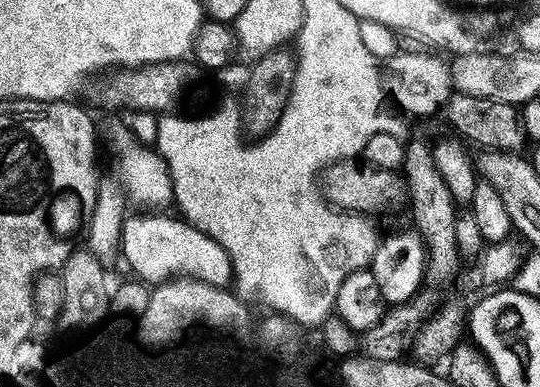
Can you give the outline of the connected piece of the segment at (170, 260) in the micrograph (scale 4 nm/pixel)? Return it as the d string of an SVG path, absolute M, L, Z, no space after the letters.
M148 212L145 218L129 217L124 223L124 232L120 237L120 251L122 258L128 261L131 272L139 281L147 284L163 284L171 282L177 276L197 278L206 284L227 287L233 281L232 260L222 244L199 230L183 217L171 218L168 212Z

